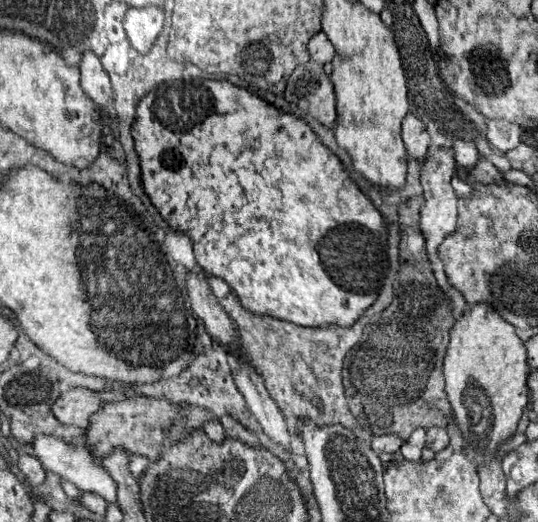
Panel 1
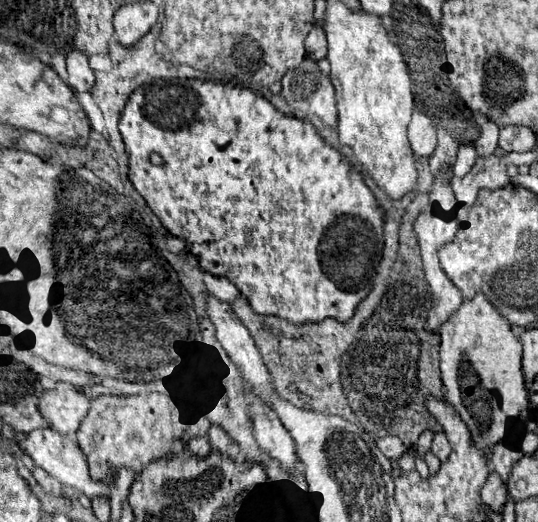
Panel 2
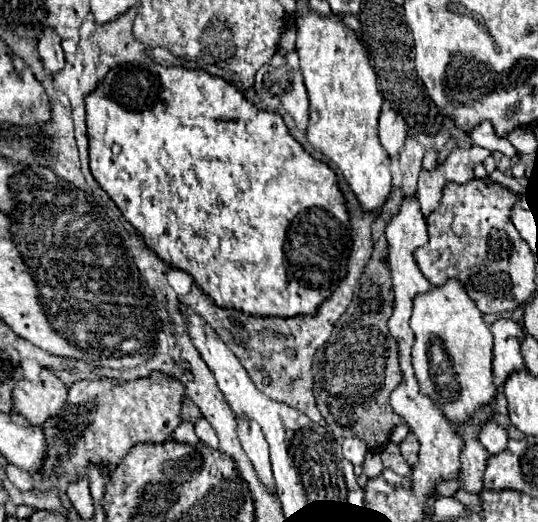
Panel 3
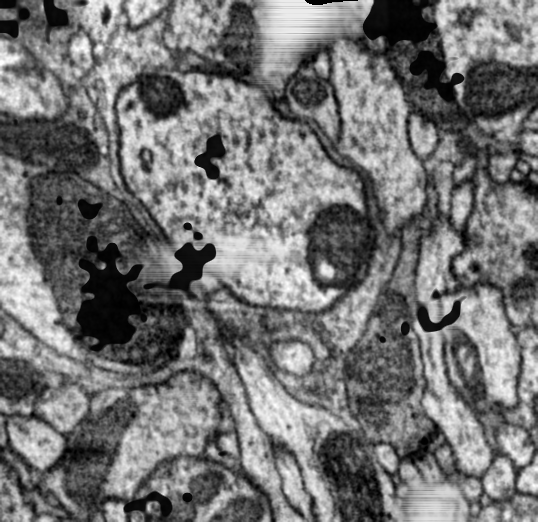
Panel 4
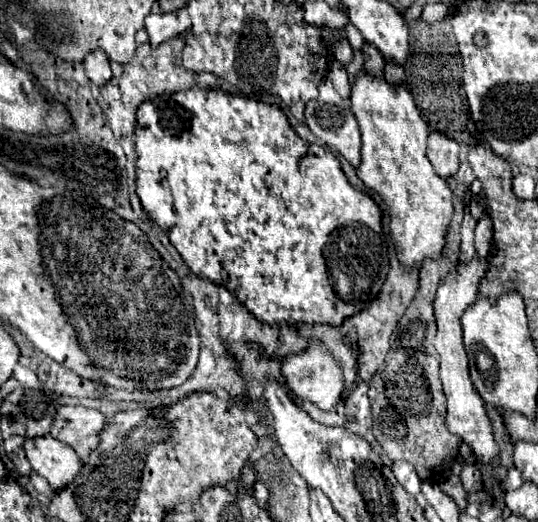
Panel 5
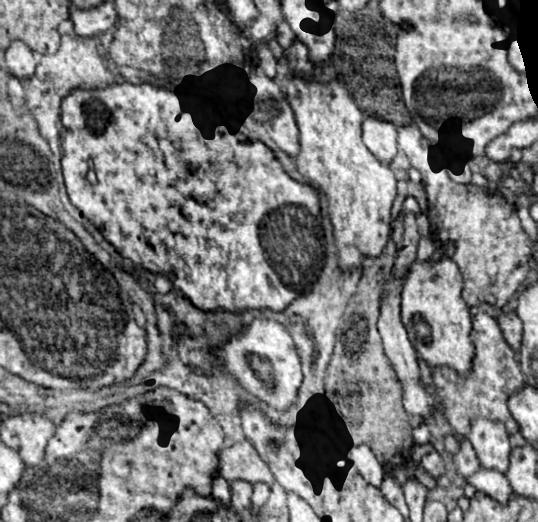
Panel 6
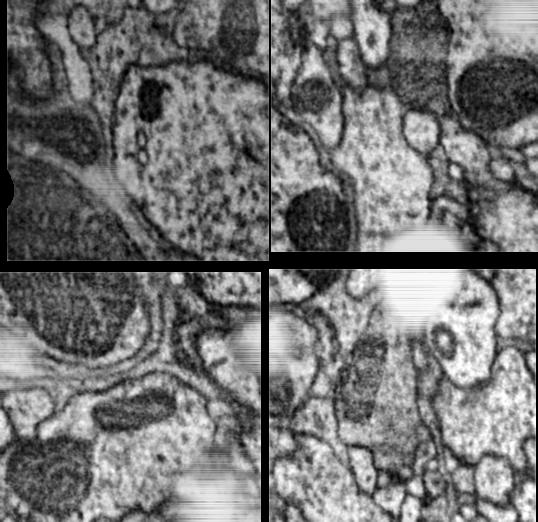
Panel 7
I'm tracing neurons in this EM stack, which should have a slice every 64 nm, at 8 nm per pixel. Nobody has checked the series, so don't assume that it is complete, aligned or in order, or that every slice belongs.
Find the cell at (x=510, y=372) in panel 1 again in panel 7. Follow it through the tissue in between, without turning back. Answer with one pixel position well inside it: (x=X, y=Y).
(x=460, y=330)

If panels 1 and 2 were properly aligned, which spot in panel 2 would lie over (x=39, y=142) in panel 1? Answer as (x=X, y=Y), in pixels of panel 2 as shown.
(x=32, y=136)

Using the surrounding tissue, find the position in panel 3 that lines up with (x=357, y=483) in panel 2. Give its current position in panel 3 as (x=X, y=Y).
(x=319, y=486)

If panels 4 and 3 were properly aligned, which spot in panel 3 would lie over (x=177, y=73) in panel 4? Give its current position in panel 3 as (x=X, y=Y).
(x=147, y=65)

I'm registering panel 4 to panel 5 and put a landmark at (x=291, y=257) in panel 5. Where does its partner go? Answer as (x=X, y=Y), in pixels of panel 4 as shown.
(x=271, y=236)

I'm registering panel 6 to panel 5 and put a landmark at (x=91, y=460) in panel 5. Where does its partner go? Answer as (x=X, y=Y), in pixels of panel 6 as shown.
(x=45, y=467)

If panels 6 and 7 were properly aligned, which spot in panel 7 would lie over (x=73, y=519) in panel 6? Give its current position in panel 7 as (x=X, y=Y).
(x=65, y=497)

